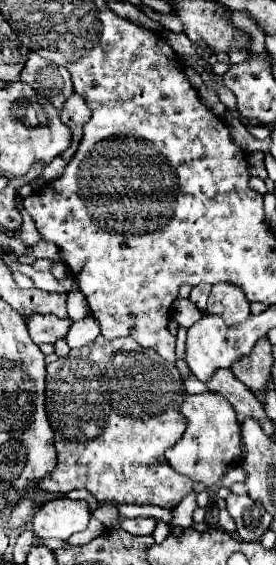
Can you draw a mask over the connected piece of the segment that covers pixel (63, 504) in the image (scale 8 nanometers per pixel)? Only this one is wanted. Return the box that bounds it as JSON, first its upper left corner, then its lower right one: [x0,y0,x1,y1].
[32,497,90,541]

